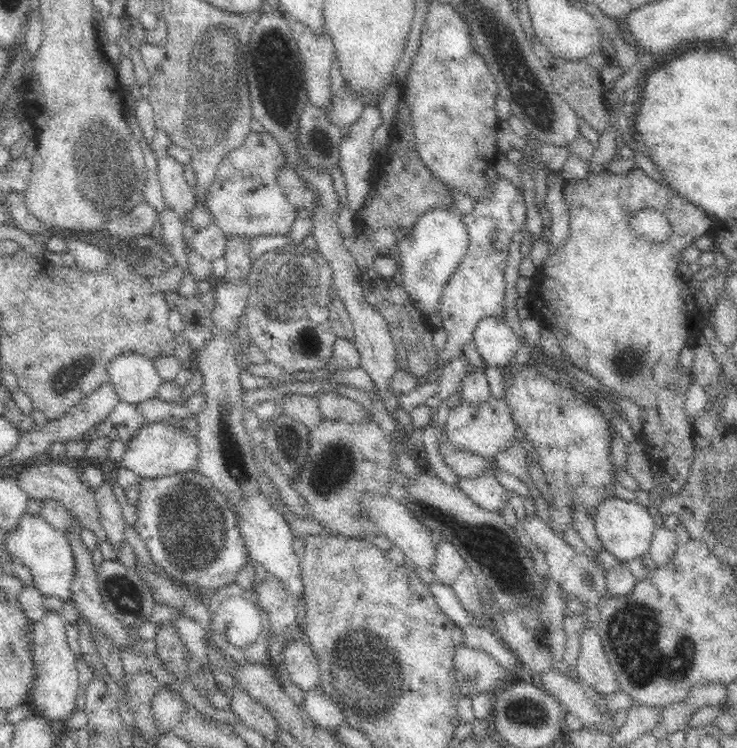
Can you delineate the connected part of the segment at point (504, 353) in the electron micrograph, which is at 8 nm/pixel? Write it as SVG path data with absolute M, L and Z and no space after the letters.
M500 317L484 318L473 333L473 341L487 366L499 369L510 364L523 346Z

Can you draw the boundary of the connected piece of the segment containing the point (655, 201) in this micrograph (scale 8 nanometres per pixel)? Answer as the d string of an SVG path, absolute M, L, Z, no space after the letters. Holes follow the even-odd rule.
M634 168L625 176L612 175L608 171L598 174L598 176L588 174L588 176L584 178L584 181L581 181L580 183L565 185L564 190L562 190L562 197L564 197L563 200L569 213L569 238L555 256L548 256L547 260L542 264L540 272L544 274L544 278L542 278L542 284L540 284L540 290L538 290L538 298L534 300L536 304L532 304L532 312L536 314L536 320L540 323L540 327L545 327L556 336L566 363L570 363L578 367L580 370L583 370L588 375L597 378L600 381L600 384L608 391L629 398L636 406L639 406L642 409L644 424L641 439L645 444L648 460L651 464L656 465L658 468L668 473L668 475L672 476L672 478L683 487L691 476L695 462L693 427L685 419L683 413L684 397L686 396L686 391L693 380L690 374L682 371L678 363L678 358L680 350L687 346L688 336L690 336L688 320L686 320L684 312L688 312L688 310L690 310L690 312L696 312L696 308L692 306L692 302L695 299L692 291L688 289L687 280L682 278L677 270L678 263L681 262L681 253L688 246L694 244L693 242L695 239L705 235L711 225L714 224L715 220L708 216L704 210L701 210L700 208L684 201L684 199L674 195L674 193L670 191L670 188L666 187L663 183L652 179L647 173L639 168ZM645 209L660 212L671 224L671 238L668 242L664 242L664 245L650 245L649 242L634 237L632 231L628 229L628 220L632 218L632 214L638 212L638 210Z

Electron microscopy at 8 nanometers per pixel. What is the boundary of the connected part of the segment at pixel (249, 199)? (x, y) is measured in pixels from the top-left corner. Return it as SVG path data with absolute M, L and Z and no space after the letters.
M249 132L238 148L222 157L214 181L206 190L206 204L213 222L225 236L244 234L256 238L290 234L296 211L276 183L275 170L280 165L285 166L281 148L266 132Z

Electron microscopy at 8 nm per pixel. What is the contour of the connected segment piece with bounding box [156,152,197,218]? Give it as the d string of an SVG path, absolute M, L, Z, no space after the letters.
M166 152L157 153L156 159L161 194L166 199L166 206L184 218L187 210L194 209L197 202L193 187L184 177L184 165Z

